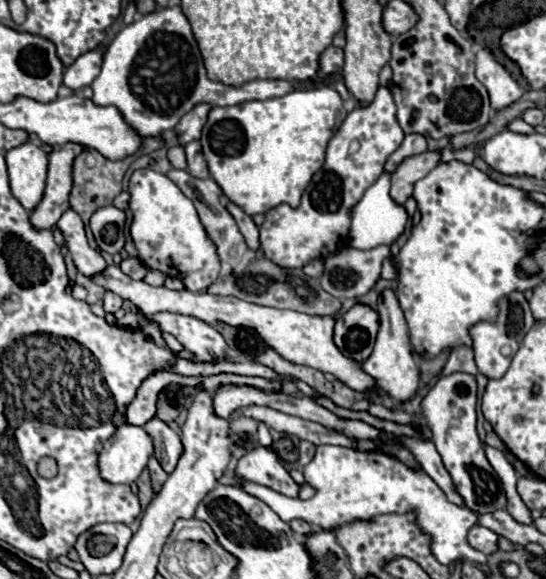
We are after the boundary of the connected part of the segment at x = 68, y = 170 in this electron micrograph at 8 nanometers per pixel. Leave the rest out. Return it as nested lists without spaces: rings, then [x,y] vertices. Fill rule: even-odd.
[[[80,144],[62,146],[62,150],[50,152],[48,176],[44,196],[34,210],[30,210],[30,224],[38,230],[52,228],[60,214],[68,210],[68,194],[72,190],[72,160],[82,152]]]

